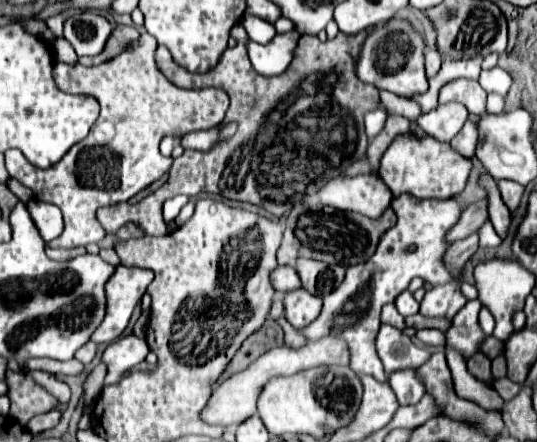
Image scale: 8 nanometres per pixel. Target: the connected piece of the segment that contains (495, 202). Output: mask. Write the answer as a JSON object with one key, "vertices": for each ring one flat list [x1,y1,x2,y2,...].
{"vertices":[[484,176,482,178,482,184,486,186,488,190,488,196,490,196,490,222,494,224,498,236,504,240,508,236,508,230,510,230,510,224,512,224,512,216,510,216,510,210,506,208,506,204,502,204,502,198,500,198,500,192,496,188,496,182,492,176]]}

